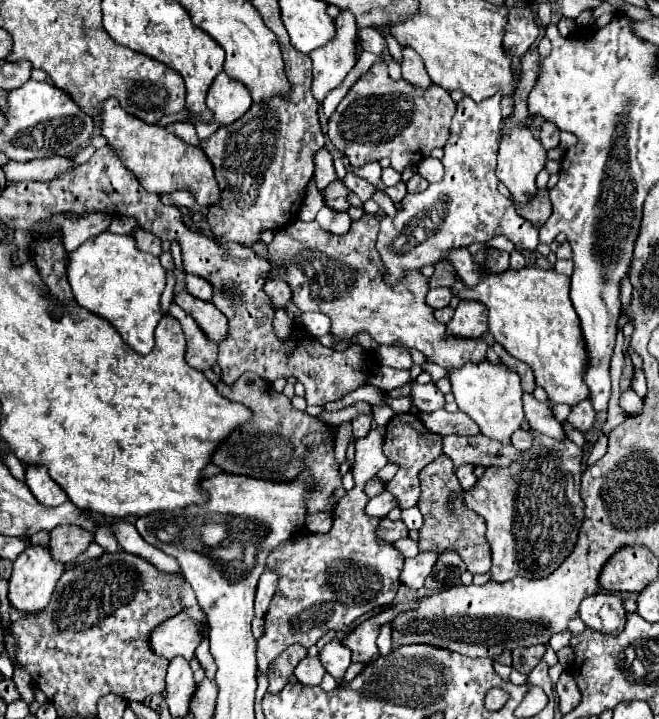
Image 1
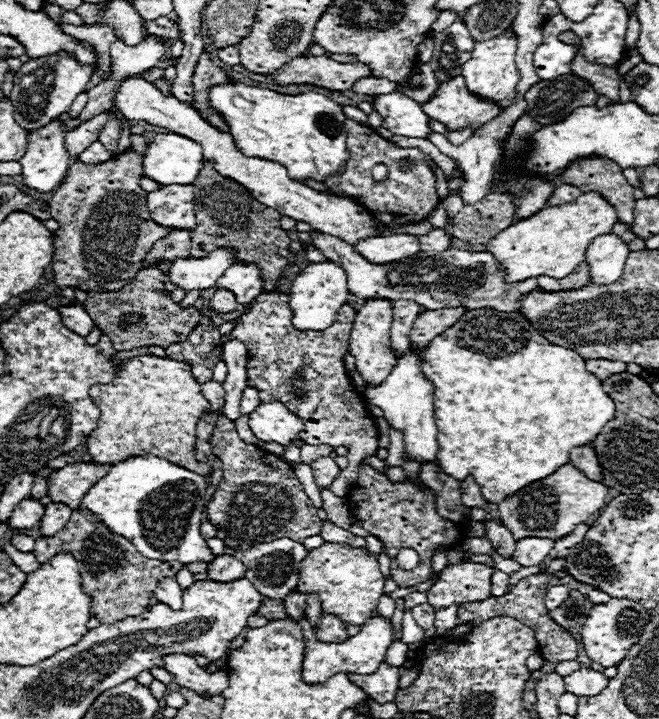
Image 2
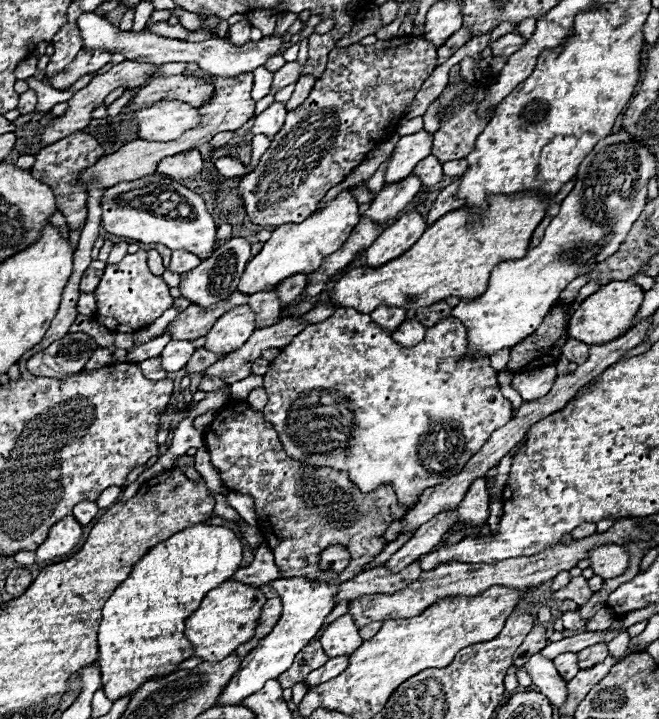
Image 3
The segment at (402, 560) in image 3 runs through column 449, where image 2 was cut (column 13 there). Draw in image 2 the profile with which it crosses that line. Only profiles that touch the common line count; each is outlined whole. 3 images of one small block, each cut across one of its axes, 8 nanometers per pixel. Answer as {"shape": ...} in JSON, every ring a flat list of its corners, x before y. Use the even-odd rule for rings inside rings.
{"shape":[[28,498,28,500,22,500,22,502,14,508,8,524,10,524,12,530,24,532,24,530,30,530,30,528,38,526,42,516,44,516,44,506,42,506,38,500]]}

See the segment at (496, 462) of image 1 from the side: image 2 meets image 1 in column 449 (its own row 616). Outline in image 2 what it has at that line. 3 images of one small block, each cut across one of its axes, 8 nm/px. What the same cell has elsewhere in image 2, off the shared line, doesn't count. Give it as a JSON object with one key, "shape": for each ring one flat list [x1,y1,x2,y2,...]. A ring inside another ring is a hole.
{"shape":[[454,604,454,606,446,608,446,610,438,610,438,612,436,612,434,628,436,628,436,632,438,632,440,636,446,634,448,630,452,630,452,628,456,626,456,622,458,622,458,614,456,614,456,610,458,610,458,604]]}

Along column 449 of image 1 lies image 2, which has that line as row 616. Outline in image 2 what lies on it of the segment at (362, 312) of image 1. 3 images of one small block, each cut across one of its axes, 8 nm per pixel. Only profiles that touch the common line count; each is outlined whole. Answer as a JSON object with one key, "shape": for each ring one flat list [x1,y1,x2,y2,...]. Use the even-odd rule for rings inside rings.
{"shape":[[326,542,310,550,304,564,300,564,300,580,296,590,302,594,318,594,324,614,338,616,346,624,362,626,372,612,376,612,378,600,384,594,384,576,378,568,378,560,370,552,348,544]]}

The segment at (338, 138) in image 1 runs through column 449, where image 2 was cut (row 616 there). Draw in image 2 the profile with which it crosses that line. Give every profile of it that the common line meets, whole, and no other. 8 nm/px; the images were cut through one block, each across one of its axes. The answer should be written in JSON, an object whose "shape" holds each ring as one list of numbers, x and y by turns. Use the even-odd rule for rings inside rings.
{"shape":[[74,510,60,534,52,538,40,536,36,540,34,556,40,560,40,564,48,564,56,554,62,552,70,552,76,558,82,576,82,590,92,600,90,614,98,618,100,624,116,624,126,616,140,616,150,606,150,596,154,594,158,582,164,578,176,578,178,570,182,568,182,564,144,558,128,540,108,532,108,528,100,524,96,516,84,510]]}

